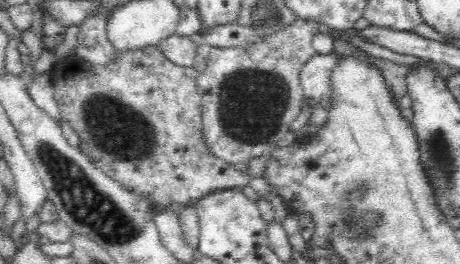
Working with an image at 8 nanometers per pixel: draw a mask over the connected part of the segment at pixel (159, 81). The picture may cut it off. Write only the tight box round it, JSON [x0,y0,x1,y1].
[50,45,251,208]

